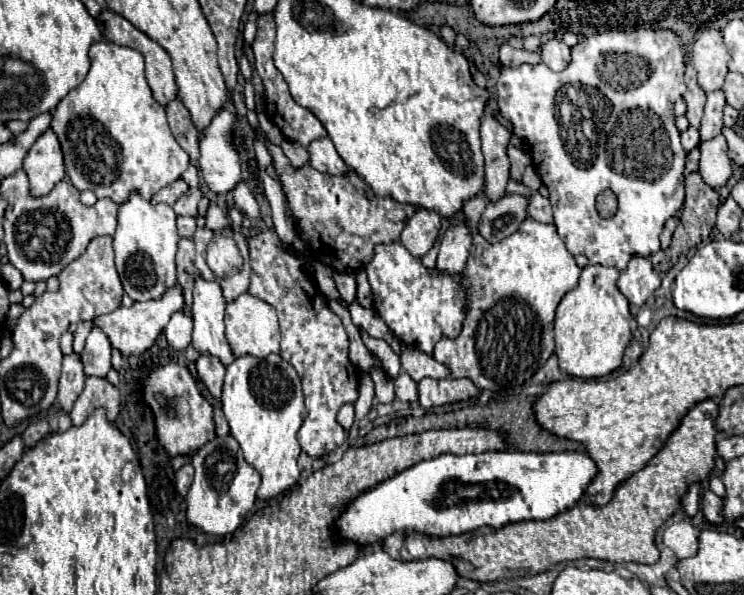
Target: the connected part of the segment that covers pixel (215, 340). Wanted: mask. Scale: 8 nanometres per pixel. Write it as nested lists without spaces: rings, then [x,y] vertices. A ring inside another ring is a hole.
[[[196,276],[192,302],[192,344],[200,354],[218,356],[228,366],[234,360],[234,354],[224,336],[224,312],[226,300],[220,284],[216,280],[210,282],[202,276]]]

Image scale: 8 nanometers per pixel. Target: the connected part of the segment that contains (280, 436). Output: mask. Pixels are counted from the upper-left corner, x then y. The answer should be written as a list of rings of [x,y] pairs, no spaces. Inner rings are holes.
[[[270,354],[266,358],[236,358],[226,368],[222,410],[230,424],[230,434],[238,440],[246,462],[262,476],[258,498],[268,500],[294,486],[300,476],[296,466],[300,454],[296,434],[306,418],[302,386],[296,370],[278,354]]]

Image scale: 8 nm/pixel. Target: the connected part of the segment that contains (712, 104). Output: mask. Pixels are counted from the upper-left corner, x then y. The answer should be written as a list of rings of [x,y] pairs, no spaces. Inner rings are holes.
[[[722,90],[708,94],[708,102],[706,102],[702,124],[700,124],[700,138],[702,140],[714,138],[722,132],[722,128],[724,128],[722,110],[724,110],[724,106],[726,106],[726,98],[724,98]]]

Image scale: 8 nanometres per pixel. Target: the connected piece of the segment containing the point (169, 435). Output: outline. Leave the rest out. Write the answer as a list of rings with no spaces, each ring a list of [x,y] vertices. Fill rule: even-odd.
[[[170,362],[144,378],[144,402],[152,408],[156,420],[156,434],[158,442],[166,448],[170,456],[178,454],[194,454],[200,446],[212,440],[214,434],[214,418],[212,406],[202,398],[196,388],[194,378],[190,376],[186,366]],[[176,400],[186,400],[186,408],[174,406]]]

